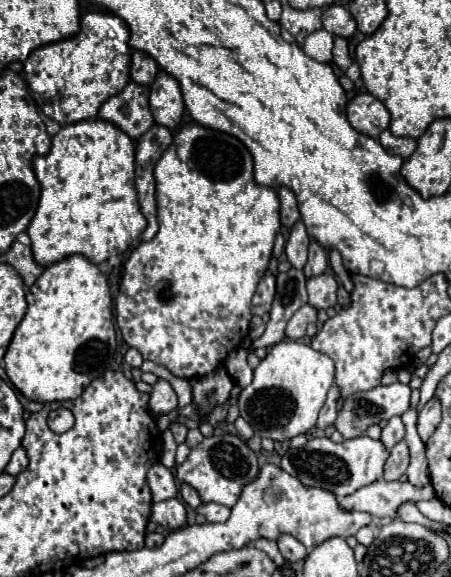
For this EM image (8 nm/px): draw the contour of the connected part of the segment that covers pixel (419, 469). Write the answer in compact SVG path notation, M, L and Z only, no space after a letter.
M410 407L404 415L402 415L402 421L406 425L406 437L404 441L408 443L410 447L410 465L408 465L408 481L412 485L426 485L426 481L430 479L428 475L428 465L426 465L426 457L424 457L424 443L420 441L418 433L416 433L416 419L418 419L418 411L416 407Z

